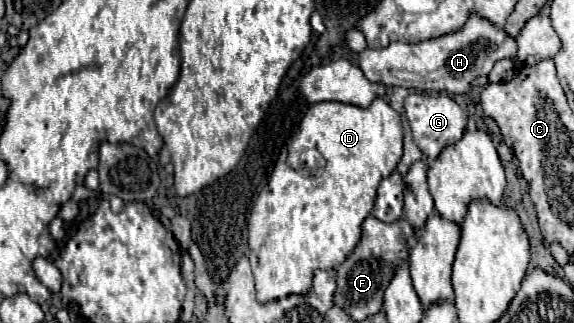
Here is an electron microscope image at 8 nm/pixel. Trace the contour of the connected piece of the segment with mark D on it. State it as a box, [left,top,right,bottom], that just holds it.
[249,98,401,304]

